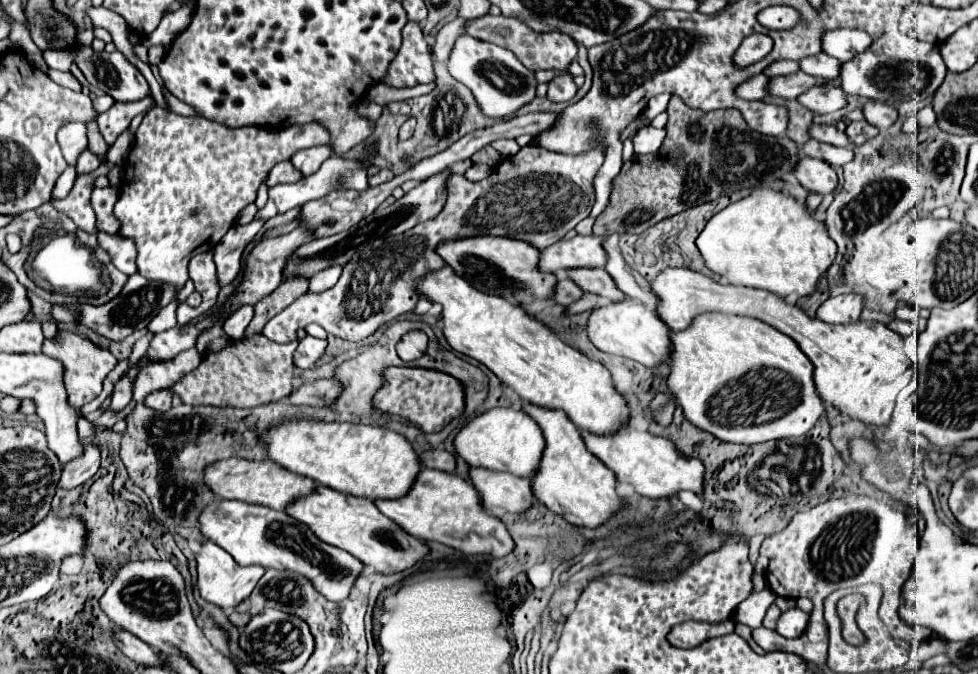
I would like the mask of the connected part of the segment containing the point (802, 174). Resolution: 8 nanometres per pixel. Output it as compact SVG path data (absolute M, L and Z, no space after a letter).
M799 153L799 161L793 169L793 175L807 191L815 191L821 195L831 193L837 187L835 169L827 161L815 159L815 157L809 157L803 153Z

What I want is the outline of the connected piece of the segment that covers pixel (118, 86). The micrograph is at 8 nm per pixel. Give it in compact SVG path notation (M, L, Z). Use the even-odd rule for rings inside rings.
M85 47L75 57L85 79L111 95L115 101L139 101L149 95L149 85L141 71L119 51L93 53Z

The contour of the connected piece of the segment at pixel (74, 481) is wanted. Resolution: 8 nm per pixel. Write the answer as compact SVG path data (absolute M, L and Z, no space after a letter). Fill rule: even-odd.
M87 443L85 453L73 461L69 461L63 467L63 475L59 481L59 487L73 489L83 485L87 479L91 479L101 463L101 447L97 443Z

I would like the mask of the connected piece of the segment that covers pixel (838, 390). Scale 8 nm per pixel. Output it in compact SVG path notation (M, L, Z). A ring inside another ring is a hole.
M667 269L651 283L651 289L659 295L659 317L671 331L683 331L695 317L719 311L725 315L745 315L761 319L781 333L795 339L799 349L811 359L815 371L813 381L821 399L849 417L855 417L867 425L885 425L891 419L897 393L911 381L915 371L913 363L903 351L903 337L891 331L879 321L857 321L847 325L831 325L817 317L809 317L801 307L785 303L783 297L771 291L721 285L711 277L705 277L691 269Z

